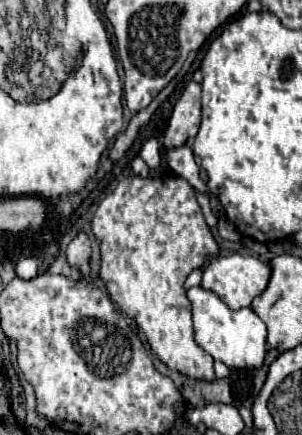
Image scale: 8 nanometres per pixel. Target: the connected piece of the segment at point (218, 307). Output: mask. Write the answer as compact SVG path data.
M194 286L186 293L192 302L196 342L200 348L204 348L214 360L220 360L234 370L256 370L262 366L266 356L266 324L256 312L250 308L240 308L234 312L214 292L202 290L200 286Z

